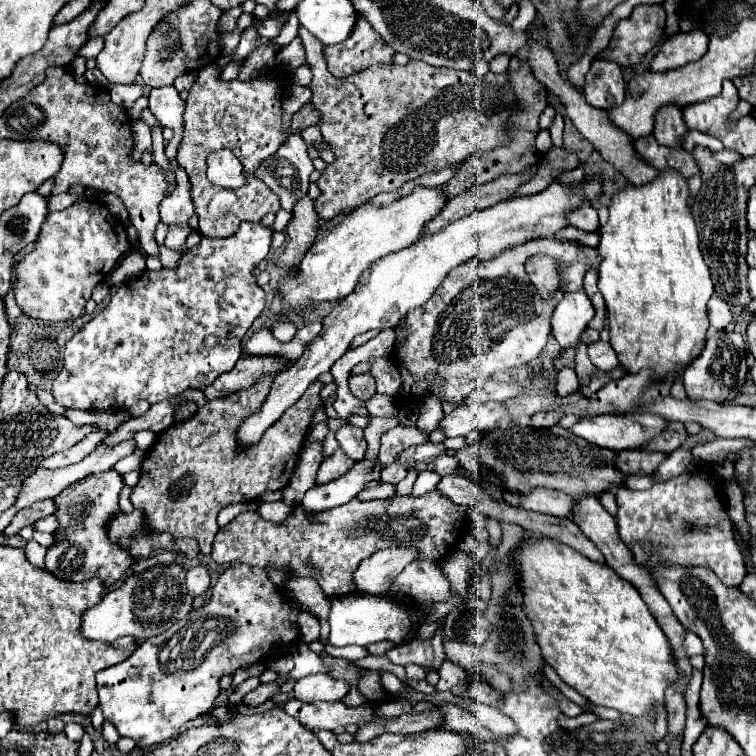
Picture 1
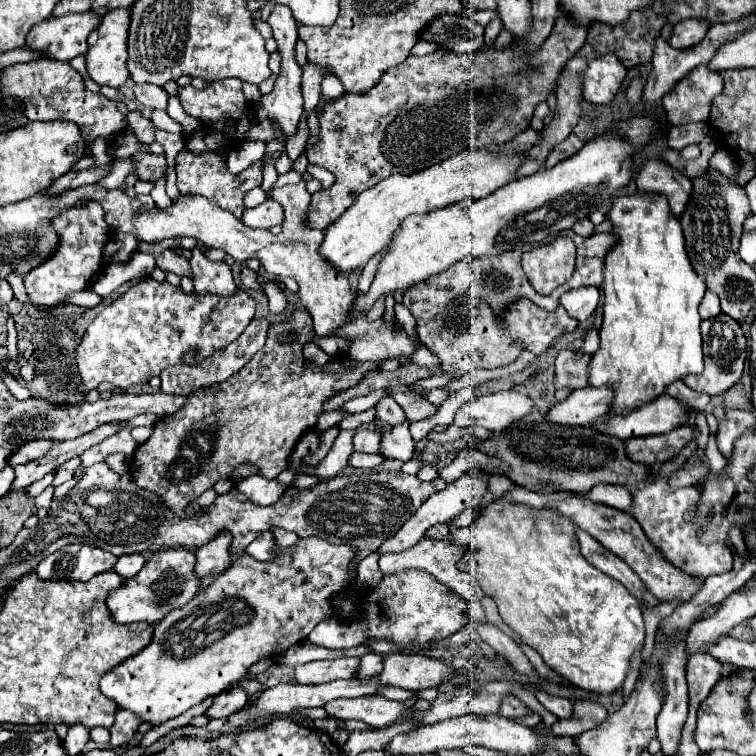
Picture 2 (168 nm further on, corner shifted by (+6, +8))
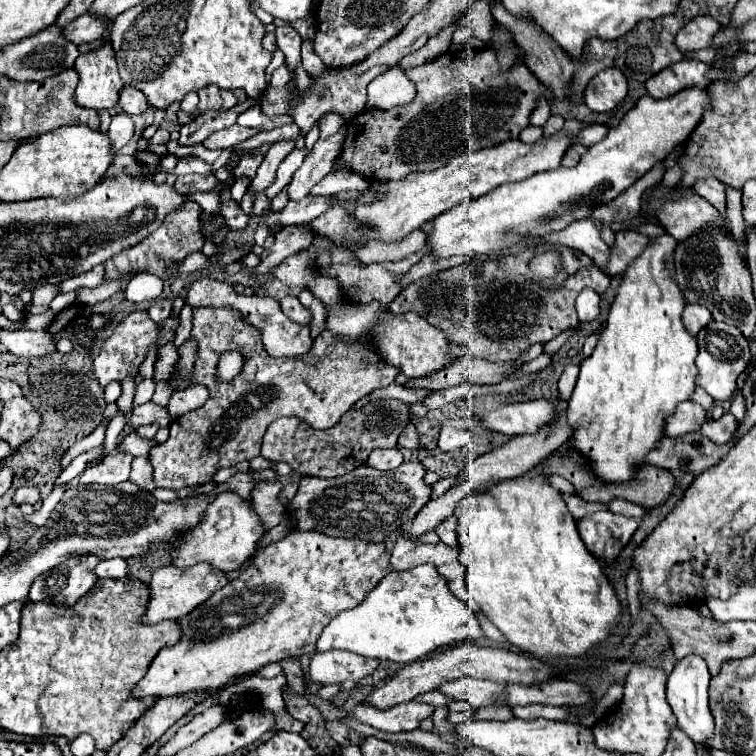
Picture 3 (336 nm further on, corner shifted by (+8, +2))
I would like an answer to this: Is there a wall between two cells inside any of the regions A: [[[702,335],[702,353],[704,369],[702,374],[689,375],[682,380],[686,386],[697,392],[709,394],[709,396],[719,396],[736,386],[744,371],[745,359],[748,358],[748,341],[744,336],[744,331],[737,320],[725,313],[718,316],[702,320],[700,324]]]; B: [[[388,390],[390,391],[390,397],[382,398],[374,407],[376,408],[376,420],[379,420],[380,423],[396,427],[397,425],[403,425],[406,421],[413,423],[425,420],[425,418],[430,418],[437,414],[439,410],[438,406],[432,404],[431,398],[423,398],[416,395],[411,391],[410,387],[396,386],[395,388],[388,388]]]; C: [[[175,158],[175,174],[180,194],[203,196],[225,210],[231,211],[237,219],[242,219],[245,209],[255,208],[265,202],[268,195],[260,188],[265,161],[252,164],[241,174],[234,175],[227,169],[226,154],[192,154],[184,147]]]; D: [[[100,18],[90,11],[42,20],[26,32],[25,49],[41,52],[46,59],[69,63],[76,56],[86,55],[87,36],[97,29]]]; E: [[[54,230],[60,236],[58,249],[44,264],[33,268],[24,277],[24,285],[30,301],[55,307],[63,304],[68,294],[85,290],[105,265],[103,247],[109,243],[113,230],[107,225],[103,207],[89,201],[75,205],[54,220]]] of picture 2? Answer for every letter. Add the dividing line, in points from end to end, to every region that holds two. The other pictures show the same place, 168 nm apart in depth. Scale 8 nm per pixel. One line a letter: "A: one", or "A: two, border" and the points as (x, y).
A: one
B: two, border (390, 397), (404, 411), (407, 420)
C: two, border (259, 187), (252, 187), (244, 194), (243, 205), (246, 208)
D: one
E: one

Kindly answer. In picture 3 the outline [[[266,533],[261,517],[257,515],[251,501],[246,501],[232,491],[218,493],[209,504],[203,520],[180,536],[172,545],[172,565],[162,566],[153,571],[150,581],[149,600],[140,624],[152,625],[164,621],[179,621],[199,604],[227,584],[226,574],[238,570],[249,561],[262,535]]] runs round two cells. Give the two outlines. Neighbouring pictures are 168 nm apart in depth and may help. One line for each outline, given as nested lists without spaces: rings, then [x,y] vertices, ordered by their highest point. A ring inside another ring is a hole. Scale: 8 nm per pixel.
[[[232,491],[218,493],[215,500],[209,504],[203,520],[180,536],[172,545],[172,565],[177,567],[193,566],[207,562],[215,570],[229,574],[238,570],[245,561],[249,561],[256,550],[262,535],[266,533],[261,517],[257,515],[251,501],[246,501]]]
[[[207,562],[188,567],[167,565],[157,568],[151,574],[150,581],[146,583],[149,589],[149,600],[145,613],[138,623],[152,625],[164,621],[179,621],[209,599],[214,592],[223,588],[227,581],[225,573],[215,570]]]

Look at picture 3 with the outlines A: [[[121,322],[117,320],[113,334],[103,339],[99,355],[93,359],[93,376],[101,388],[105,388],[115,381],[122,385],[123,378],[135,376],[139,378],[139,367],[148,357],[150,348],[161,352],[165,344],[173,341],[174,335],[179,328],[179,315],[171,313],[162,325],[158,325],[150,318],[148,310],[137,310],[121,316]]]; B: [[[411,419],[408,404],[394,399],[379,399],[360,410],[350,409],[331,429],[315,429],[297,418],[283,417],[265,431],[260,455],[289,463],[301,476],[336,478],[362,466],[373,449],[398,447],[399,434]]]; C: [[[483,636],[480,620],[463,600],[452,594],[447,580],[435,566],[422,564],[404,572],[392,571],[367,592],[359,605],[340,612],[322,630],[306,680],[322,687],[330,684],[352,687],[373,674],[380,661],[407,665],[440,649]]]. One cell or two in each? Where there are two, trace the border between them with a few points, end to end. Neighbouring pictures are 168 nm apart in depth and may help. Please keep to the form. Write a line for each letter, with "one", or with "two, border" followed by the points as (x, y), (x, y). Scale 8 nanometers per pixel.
A: one
B: one
C: two, border (316, 651), (347, 649), (380, 660)

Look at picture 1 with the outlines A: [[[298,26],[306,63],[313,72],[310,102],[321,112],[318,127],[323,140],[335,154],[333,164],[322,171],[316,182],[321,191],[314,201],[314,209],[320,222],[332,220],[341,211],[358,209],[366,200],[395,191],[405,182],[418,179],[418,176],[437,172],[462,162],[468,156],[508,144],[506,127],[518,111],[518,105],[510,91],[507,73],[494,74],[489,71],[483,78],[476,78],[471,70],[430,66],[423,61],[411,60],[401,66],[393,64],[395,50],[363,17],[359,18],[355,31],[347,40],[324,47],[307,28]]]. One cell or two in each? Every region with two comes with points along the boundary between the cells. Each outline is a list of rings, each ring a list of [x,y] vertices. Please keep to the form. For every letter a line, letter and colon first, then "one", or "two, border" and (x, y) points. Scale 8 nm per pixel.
A: two, border (324, 47), (322, 54), (326, 65), (336, 77), (346, 77), (374, 63), (391, 63)

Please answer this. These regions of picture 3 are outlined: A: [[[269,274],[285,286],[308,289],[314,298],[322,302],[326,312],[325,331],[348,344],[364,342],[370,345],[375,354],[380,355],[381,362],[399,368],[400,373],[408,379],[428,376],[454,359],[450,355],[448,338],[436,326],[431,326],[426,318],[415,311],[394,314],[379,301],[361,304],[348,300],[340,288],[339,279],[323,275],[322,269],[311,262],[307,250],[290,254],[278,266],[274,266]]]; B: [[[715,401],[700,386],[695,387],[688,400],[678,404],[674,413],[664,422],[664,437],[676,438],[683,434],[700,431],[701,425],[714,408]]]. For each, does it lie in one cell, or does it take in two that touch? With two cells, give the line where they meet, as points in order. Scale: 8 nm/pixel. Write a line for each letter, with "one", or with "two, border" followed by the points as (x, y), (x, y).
A: one
B: two, border (687, 400), (700, 405), (709, 414)

